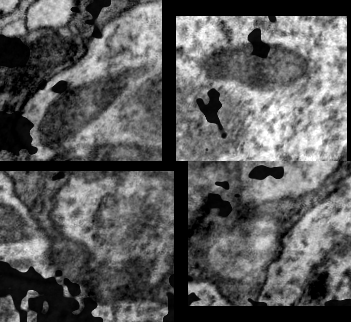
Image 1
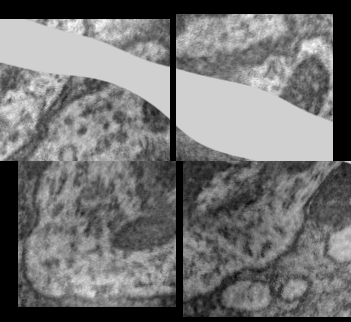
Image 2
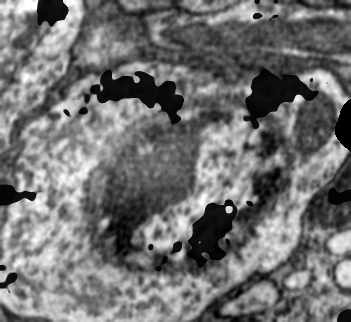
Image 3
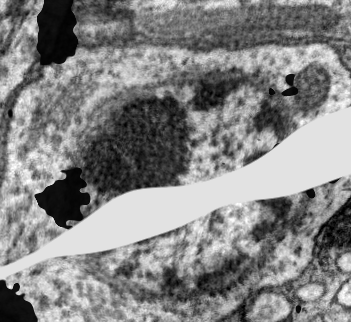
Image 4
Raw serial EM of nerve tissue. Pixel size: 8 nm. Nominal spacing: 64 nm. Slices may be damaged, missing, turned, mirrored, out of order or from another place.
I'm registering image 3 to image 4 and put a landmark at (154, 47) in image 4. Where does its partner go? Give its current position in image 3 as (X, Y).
(159, 61)

